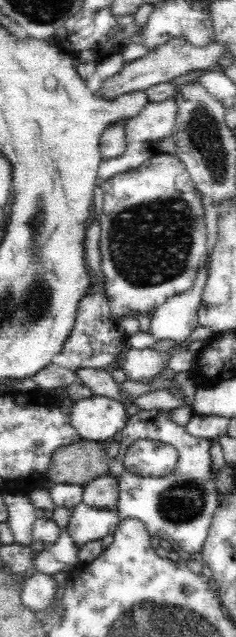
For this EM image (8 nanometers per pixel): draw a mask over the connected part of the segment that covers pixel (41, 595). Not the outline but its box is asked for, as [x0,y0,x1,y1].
[21,571,58,614]

